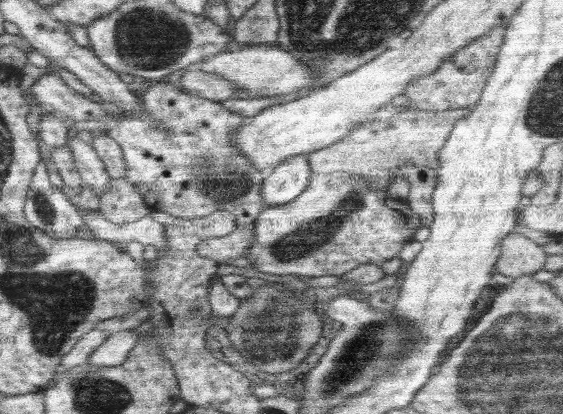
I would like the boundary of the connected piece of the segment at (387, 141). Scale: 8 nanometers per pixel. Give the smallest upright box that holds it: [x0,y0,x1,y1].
[307,108,472,190]

